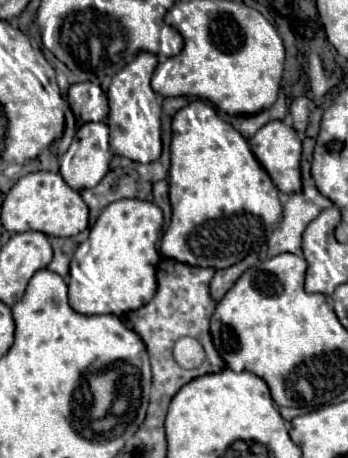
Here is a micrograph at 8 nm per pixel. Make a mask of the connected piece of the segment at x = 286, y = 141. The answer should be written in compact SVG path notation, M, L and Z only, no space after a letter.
M270 121L250 139L250 149L282 193L300 191L302 141L294 127L282 121Z

